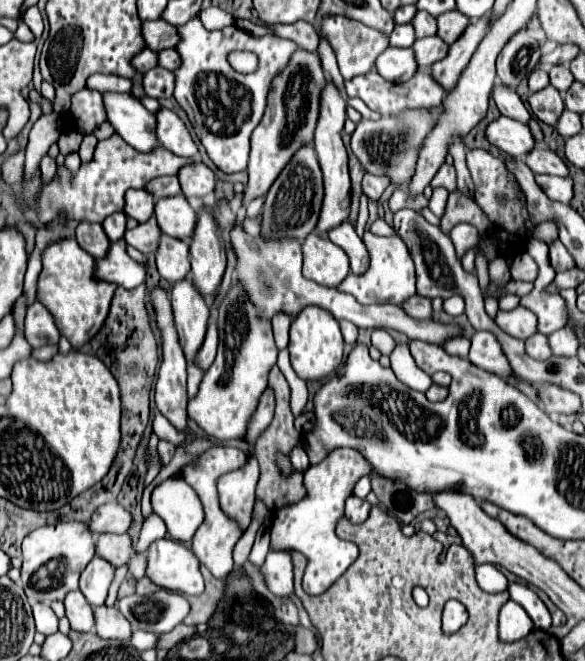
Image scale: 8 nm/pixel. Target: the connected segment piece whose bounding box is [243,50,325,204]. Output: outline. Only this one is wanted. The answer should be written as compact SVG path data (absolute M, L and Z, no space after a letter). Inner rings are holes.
M297 50L283 74L273 80L273 88L267 98L267 110L259 126L251 134L251 158L249 158L249 182L243 190L243 204L253 198L265 196L267 188L275 182L275 176L285 168L287 160L295 154L295 148L313 140L317 116L319 116L319 92L323 90L325 74L317 52Z

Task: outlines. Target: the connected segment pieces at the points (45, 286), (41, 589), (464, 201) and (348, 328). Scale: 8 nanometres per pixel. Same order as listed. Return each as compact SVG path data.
M61 238L51 242L43 250L43 270L37 280L37 300L51 312L59 332L71 342L73 348L81 348L95 336L95 330L103 326L107 318L111 296L115 292L115 284L95 284L91 280L91 268L95 266L95 258L87 254L73 238Z
M59 522L51 526L41 526L33 530L23 540L23 564L21 564L21 582L29 600L35 602L53 602L63 600L71 590L79 588L79 574L85 564L95 556L95 538L87 532L83 522Z
M451 192L445 216L441 220L441 230L449 234L457 222L485 222L485 214L473 198L463 196L461 192Z
M339 320L339 324L341 324L341 334L343 334L345 342L347 344L355 344L355 340L357 340L357 328L355 328L355 324L351 324L347 320Z

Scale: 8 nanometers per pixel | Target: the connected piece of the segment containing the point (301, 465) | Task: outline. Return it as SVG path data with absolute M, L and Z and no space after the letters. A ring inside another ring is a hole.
M295 446L293 452L291 452L291 462L296 470L305 472L310 466L307 452L301 448L301 446Z

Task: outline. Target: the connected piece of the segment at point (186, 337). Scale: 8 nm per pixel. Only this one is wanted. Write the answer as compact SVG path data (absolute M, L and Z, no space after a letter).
M189 278L173 284L171 304L173 304L173 314L175 314L175 326L177 326L185 356L187 356L187 394L189 398L193 398L203 378L203 372L199 372L199 368L193 366L193 358L207 330L209 306Z

